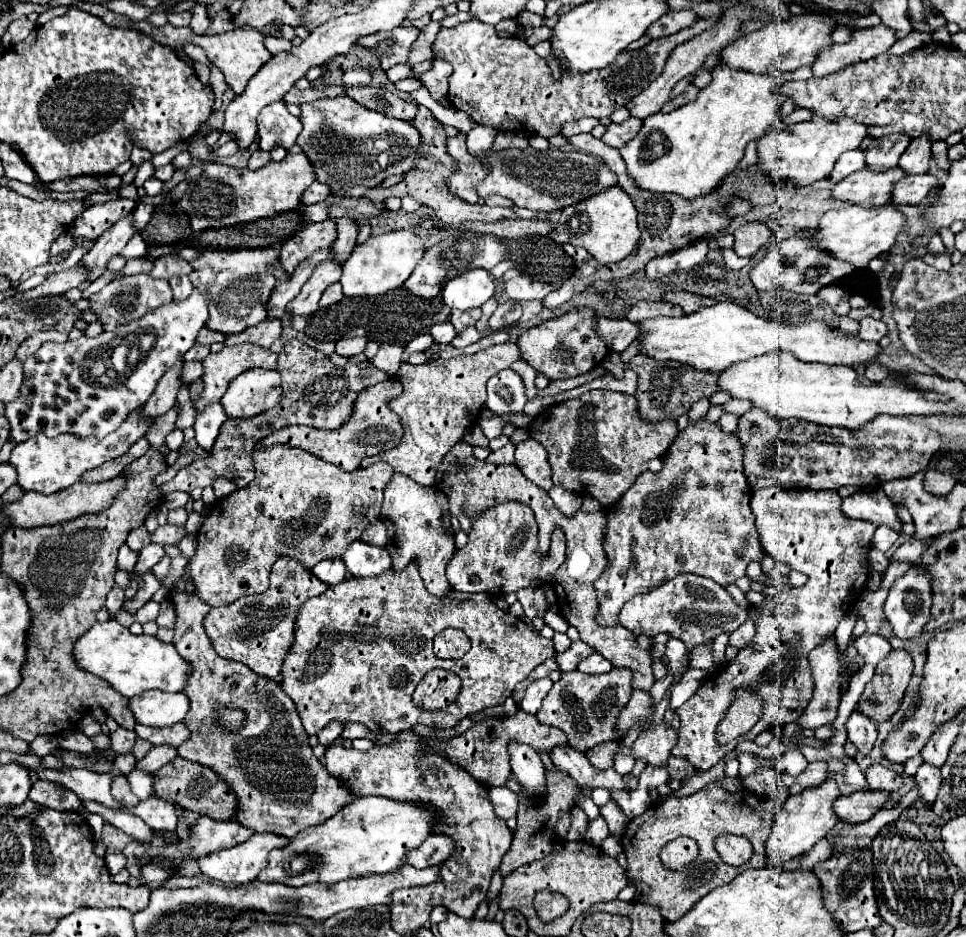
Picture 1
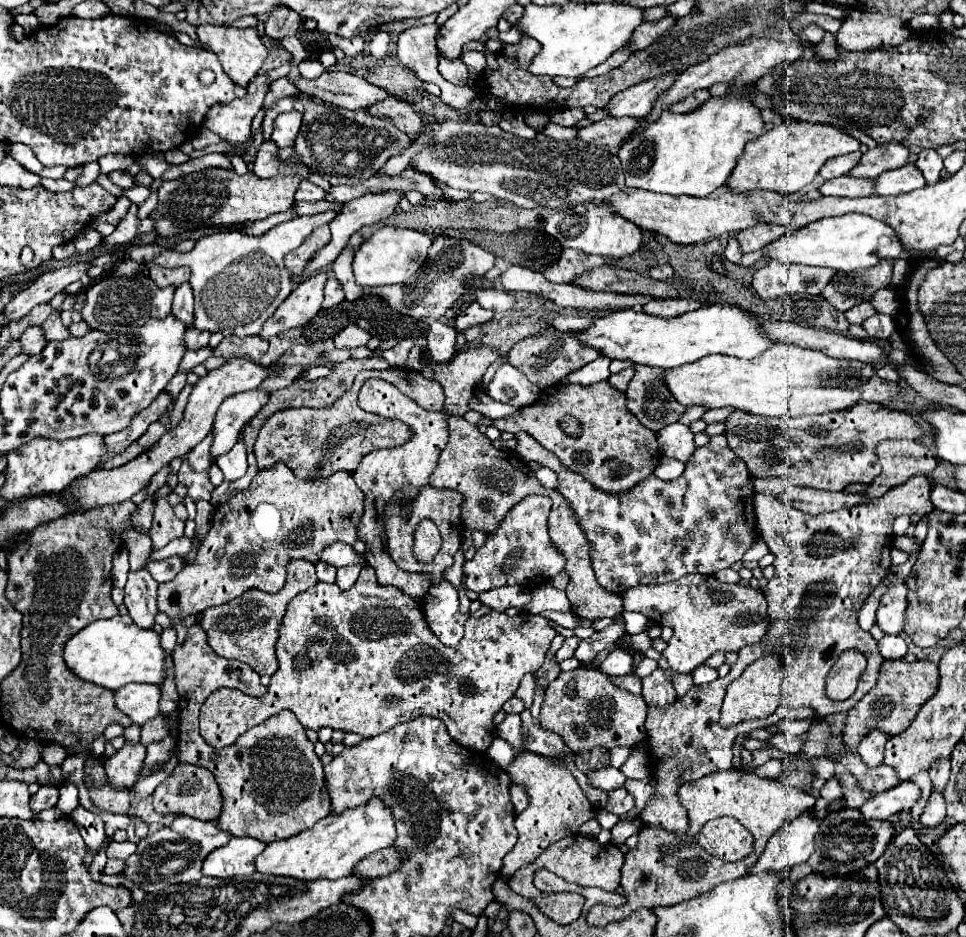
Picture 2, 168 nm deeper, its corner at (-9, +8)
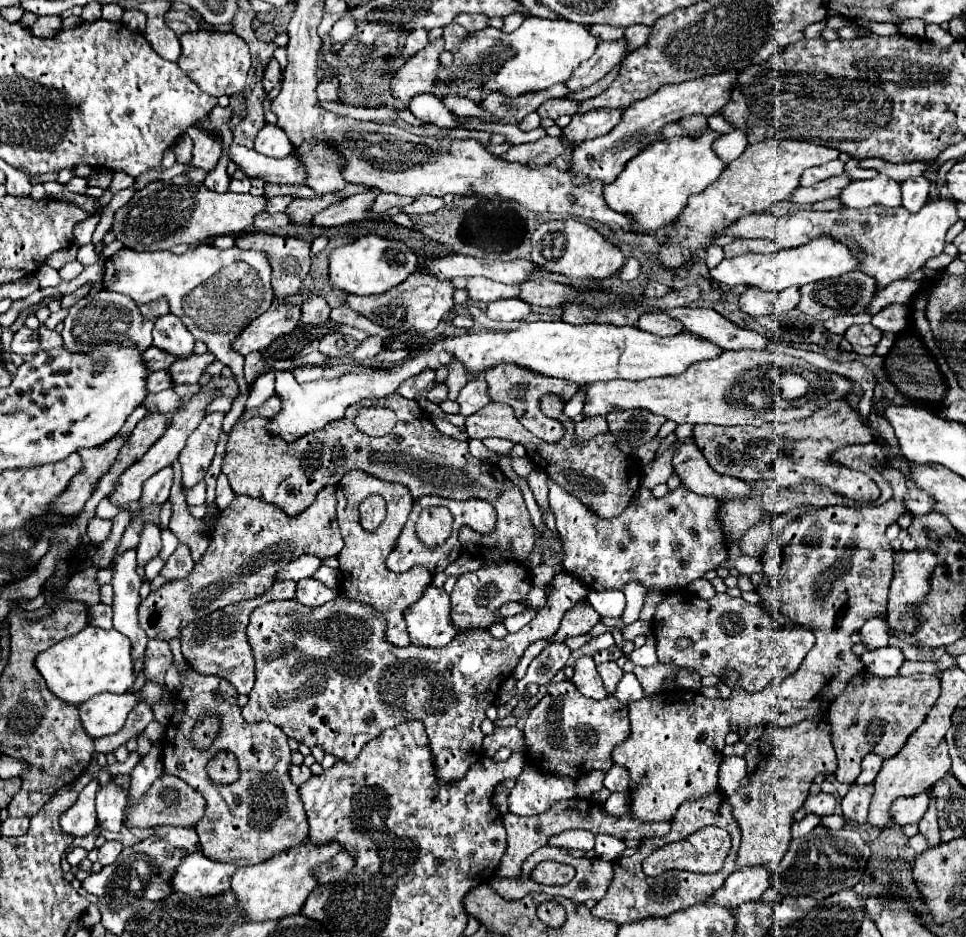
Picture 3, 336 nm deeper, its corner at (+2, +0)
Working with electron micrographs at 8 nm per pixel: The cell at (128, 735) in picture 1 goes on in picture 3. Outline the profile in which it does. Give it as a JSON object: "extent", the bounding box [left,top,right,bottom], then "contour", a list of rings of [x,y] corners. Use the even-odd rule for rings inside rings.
{"extent":[97,782,125,832],"contour":[[[115,782],[99,788],[97,794],[97,822],[99,828],[109,832],[119,832],[123,824],[123,808],[125,808],[125,792],[117,788]]]}

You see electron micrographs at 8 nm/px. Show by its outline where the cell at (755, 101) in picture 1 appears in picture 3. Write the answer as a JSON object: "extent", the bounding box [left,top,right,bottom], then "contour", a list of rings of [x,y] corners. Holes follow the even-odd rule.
{"extent":[603,130,725,234],"contour":[[[707,130],[701,138],[671,138],[671,142],[655,142],[649,150],[633,158],[615,182],[603,188],[607,206],[625,214],[631,220],[631,232],[637,234],[655,234],[659,228],[671,224],[685,208],[689,196],[701,194],[721,176],[725,164],[711,150],[717,136],[717,132]]]}

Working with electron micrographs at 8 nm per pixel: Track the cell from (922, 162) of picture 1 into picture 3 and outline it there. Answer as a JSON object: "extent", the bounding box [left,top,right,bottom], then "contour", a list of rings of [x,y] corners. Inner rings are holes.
{"extent":[901,176,929,214],"contour":[[[917,176],[911,178],[907,182],[901,184],[901,196],[903,196],[903,204],[911,214],[919,212],[921,206],[925,206],[927,202],[927,192],[929,192],[929,182],[925,180],[925,176]]]}

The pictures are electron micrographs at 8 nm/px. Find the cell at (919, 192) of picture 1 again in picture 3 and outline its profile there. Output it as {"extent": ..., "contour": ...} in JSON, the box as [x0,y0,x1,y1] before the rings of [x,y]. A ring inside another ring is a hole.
{"extent":[839,174,901,208],"contour":[[[877,174],[871,180],[849,182],[849,186],[841,188],[839,200],[847,208],[867,208],[873,204],[895,208],[901,206],[901,190],[895,180]]]}

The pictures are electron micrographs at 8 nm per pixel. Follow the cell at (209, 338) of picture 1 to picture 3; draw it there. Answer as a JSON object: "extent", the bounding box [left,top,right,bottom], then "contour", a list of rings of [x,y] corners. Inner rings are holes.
{"extent":[141,346,175,372],"contour":[[[151,346],[149,350],[145,350],[141,354],[147,372],[157,372],[157,370],[167,370],[169,364],[175,362],[175,358],[169,358],[169,354],[165,354],[163,350],[157,350],[157,346]]]}

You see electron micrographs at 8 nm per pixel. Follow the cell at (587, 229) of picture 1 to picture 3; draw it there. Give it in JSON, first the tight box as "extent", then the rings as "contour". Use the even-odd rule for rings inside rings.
{"extent":[531,218,625,286],"contour":[[[573,218],[551,220],[551,222],[541,224],[531,238],[531,246],[533,246],[531,250],[533,264],[541,266],[547,272],[565,274],[573,278],[573,282],[579,286],[585,282],[593,282],[593,280],[611,278],[625,264],[625,256],[621,254],[617,246],[607,242],[599,232],[589,228],[587,224],[577,222]]]}

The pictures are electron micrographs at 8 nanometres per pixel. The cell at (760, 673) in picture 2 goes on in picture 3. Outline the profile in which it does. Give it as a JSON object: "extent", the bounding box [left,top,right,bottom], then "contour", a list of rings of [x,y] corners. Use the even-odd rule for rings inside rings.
{"extent":[653,590,815,694],"contour":[[[691,590],[665,594],[653,618],[653,636],[659,662],[693,668],[701,676],[713,674],[717,678],[727,668],[733,668],[739,674],[739,686],[749,694],[763,690],[777,678],[793,674],[815,644],[811,630],[783,618],[777,610],[761,610],[761,606],[747,604],[743,598],[731,598],[729,594],[715,594],[709,600],[701,600]],[[679,638],[689,638],[693,646],[679,648]]]}

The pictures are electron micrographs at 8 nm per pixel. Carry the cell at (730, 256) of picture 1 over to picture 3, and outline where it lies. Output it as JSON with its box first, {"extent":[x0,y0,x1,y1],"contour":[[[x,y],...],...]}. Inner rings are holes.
{"extent":[711,238,857,292],"contour":[[[815,238],[813,242],[793,248],[793,250],[779,250],[775,254],[743,254],[733,260],[723,260],[717,268],[711,270],[711,276],[727,286],[751,286],[765,292],[781,292],[789,286],[803,286],[809,282],[819,282],[827,278],[837,278],[845,272],[857,268],[857,260],[849,254],[845,244],[831,240],[831,238]]]}

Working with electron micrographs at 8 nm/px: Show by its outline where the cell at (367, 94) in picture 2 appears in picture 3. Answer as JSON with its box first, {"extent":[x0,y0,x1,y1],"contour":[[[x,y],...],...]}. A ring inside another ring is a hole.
{"extent":[263,58,281,92],"contour":[[[275,58],[269,60],[269,64],[265,66],[265,72],[263,72],[263,90],[269,92],[273,88],[277,88],[281,84],[281,68],[279,68],[279,62]]]}

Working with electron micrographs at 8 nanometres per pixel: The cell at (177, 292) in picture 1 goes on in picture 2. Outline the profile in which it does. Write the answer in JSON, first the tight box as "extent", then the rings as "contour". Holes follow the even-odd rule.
{"extent":[172,282,194,326],"contour":[[[184,282],[176,288],[172,314],[176,314],[176,318],[180,318],[182,322],[188,322],[192,326],[192,320],[194,320],[194,292],[192,292],[190,282]]]}

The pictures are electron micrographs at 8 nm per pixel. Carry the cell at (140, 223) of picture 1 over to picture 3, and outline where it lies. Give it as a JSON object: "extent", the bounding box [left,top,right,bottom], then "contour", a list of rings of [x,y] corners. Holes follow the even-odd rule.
{"extent":[59,260,84,281],"contour":[[[77,260],[67,263],[59,270],[60,277],[63,281],[71,281],[82,273],[84,266]]]}

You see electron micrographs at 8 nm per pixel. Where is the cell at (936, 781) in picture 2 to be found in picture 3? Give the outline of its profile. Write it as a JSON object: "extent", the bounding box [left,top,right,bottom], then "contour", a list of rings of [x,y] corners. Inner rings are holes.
{"extent":[919,796,941,848],"contour":[[[931,796],[931,806],[929,806],[925,818],[921,818],[921,822],[919,822],[919,832],[925,836],[929,848],[933,848],[933,846],[937,846],[941,842],[939,826],[937,826],[937,812],[933,810],[933,804],[935,804],[935,798]]]}

